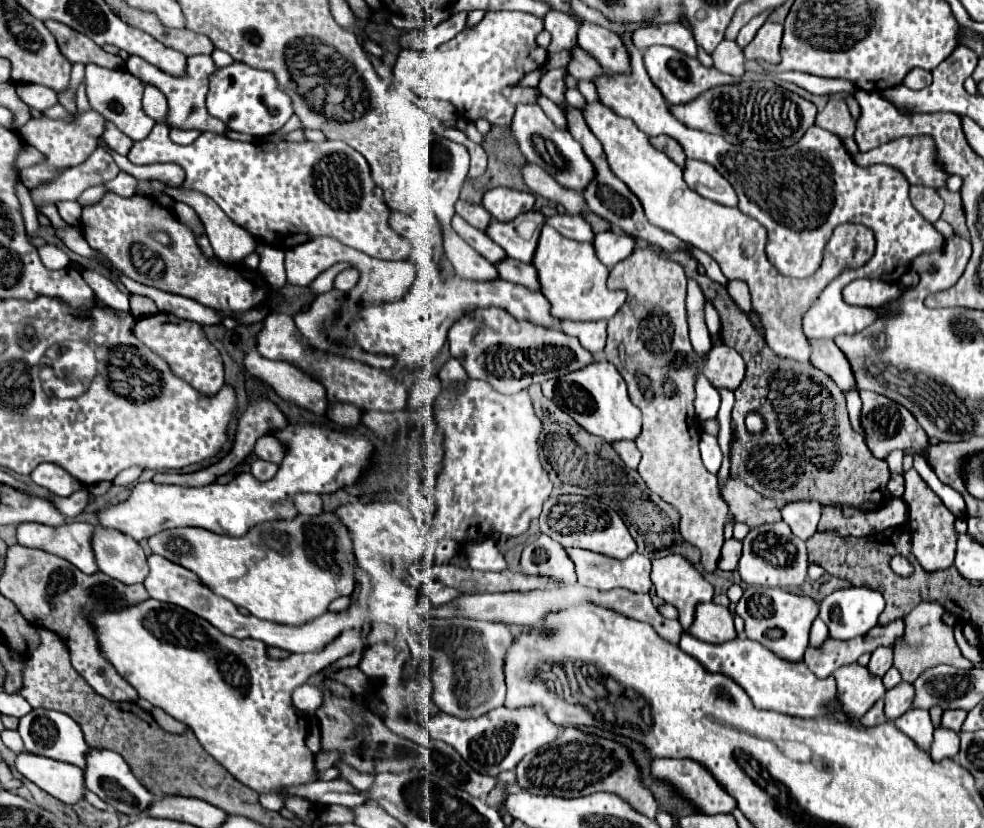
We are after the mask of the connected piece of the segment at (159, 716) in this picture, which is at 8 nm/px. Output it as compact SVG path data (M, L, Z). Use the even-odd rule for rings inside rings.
M158 707L153 708L152 716L156 719L156 723L158 723L164 731L168 731L168 733L180 733L180 735L182 735L182 733L186 733L186 729L188 729L184 723L172 719L170 715L166 715L166 713Z

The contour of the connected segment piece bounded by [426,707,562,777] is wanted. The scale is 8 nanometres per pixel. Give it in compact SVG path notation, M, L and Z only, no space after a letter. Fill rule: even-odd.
M498 707L480 719L468 719L468 721L440 713L426 723L426 729L432 733L434 739L454 747L474 771L490 777L496 777L502 771L512 771L524 755L554 741L562 731L562 727L554 725L542 709L506 709L506 707Z

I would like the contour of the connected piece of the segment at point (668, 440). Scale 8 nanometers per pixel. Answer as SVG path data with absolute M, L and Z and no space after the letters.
M634 249L632 255L618 265L612 267L608 277L610 289L622 289L626 291L626 303L620 307L620 311L608 321L608 343L606 343L606 359L618 369L618 373L624 377L628 385L628 395L632 403L642 411L642 433L634 441L621 440L612 445L614 451L620 455L620 459L626 463L629 469L637 469L640 477L644 479L646 487L660 495L666 503L674 505L682 517L680 521L680 533L682 537L696 545L702 553L702 567L706 571L714 571L720 549L724 543L724 519L728 515L726 503L720 499L718 493L718 477L712 475L698 451L700 441L700 425L696 423L694 413L694 375L696 371L704 369L706 377L717 388L726 387L730 391L736 391L744 379L744 361L732 347L712 347L708 359L700 359L688 339L688 323L686 323L686 275L682 265L658 257L652 249Z

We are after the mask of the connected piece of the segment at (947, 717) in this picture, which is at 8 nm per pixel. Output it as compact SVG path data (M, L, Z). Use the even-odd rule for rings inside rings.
M960 709L944 711L944 713L942 713L942 727L946 727L946 729L952 729L952 731L960 733L960 727L962 727L964 719L966 719L966 713L964 713L964 711L960 711Z

